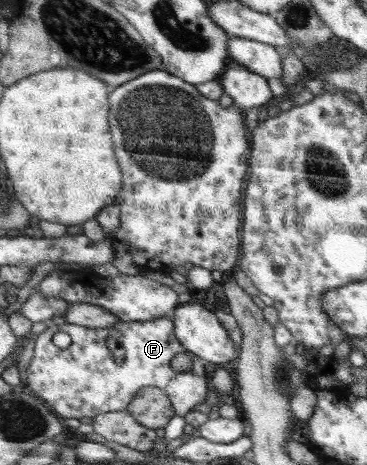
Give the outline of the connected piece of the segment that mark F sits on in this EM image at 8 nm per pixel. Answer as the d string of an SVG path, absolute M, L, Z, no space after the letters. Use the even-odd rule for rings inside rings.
M167 316L150 321L123 321L111 328L91 328L66 322L64 325L50 323L46 331L43 331L36 340L34 356L28 368L28 381L37 397L45 399L51 409L55 410L63 418L97 418L101 414L110 412L127 411L139 390L149 386L157 386L167 391L175 405L177 414L185 416L195 406L205 404L209 400L209 376L207 376L207 360L195 354L187 348L176 333L176 324L173 316ZM59 332L67 332L72 337L72 343L67 348L59 348L53 338ZM109 338L117 340L114 350L109 348ZM179 354L187 354L193 361L193 368L189 372L177 372L173 368L173 360Z

